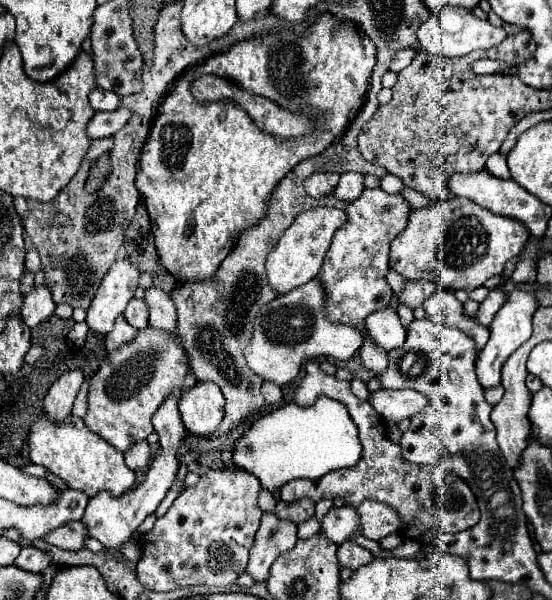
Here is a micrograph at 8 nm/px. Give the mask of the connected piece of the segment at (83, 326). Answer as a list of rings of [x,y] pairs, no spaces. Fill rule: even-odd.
[[[80,322],[80,324],[74,324],[74,328],[70,330],[68,334],[68,340],[74,344],[74,346],[84,346],[84,340],[86,340],[86,334],[88,334],[88,324],[86,322]]]

